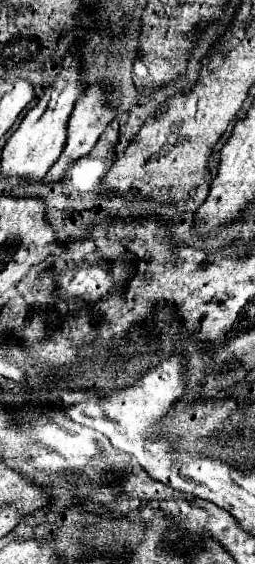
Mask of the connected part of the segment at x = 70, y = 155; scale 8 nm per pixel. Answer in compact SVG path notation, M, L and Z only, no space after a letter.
M94 85L94 87L86 89L82 93L82 97L78 97L78 105L74 105L74 113L70 115L68 137L66 137L66 145L62 149L62 157L58 157L58 161L50 167L50 171L42 179L46 185L54 185L54 181L62 181L62 177L66 175L66 169L70 167L70 161L76 161L78 157L84 157L84 155L88 155L92 151L98 137L102 135L102 131L106 129L106 125L114 117L114 111L104 107L104 99L106 99L106 91L100 85Z

